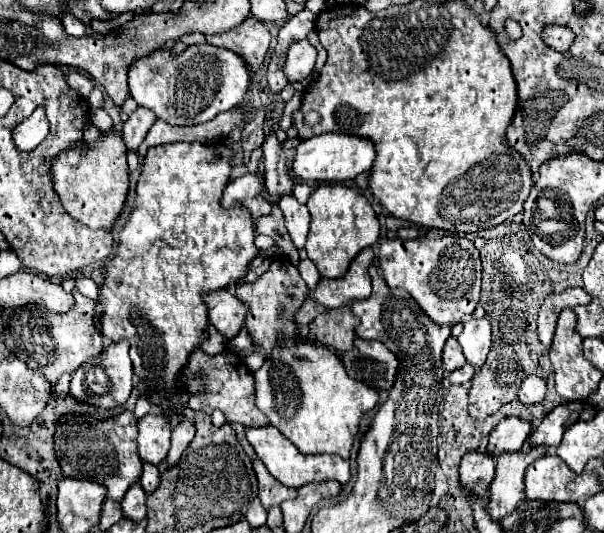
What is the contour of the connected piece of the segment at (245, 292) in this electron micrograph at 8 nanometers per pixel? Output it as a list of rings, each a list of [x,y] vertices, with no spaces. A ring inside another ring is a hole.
[[[284,256],[274,258],[268,272],[264,272],[256,282],[240,282],[236,288],[236,296],[250,306],[250,314],[246,318],[246,328],[258,348],[262,348],[266,354],[270,354],[274,348],[278,348],[280,340],[298,340],[298,324],[292,320],[296,318],[300,306],[304,304],[308,294],[306,282],[302,282],[302,276],[298,274],[298,268],[290,264]],[[280,310],[284,310],[286,318],[278,318]]]

